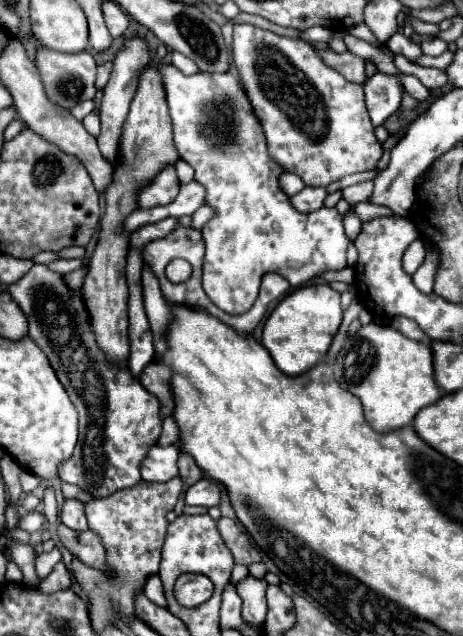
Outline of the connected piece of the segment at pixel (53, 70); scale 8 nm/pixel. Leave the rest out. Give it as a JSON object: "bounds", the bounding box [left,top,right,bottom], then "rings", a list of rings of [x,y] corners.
{"bounds":[36,48,96,108],"rings":[[[40,48],[36,54],[36,66],[40,68],[46,96],[54,102],[60,104],[62,108],[72,108],[82,100],[94,100],[96,98],[96,62],[88,52],[78,52],[78,54],[64,54],[64,52],[54,52],[48,48]]]}

